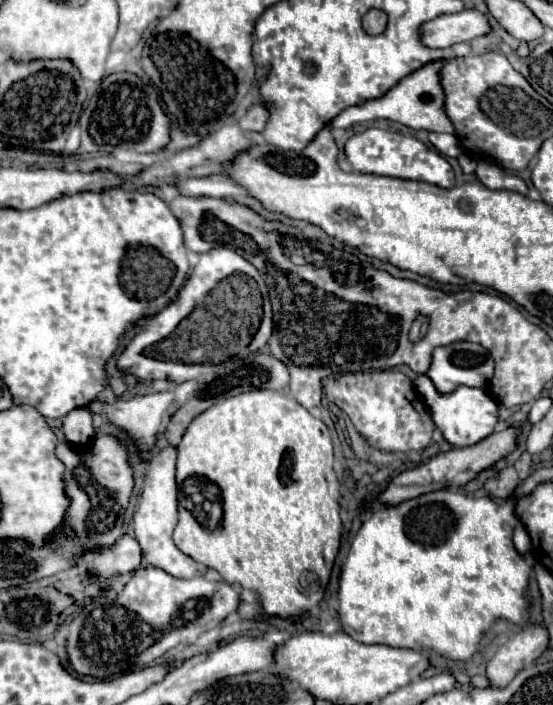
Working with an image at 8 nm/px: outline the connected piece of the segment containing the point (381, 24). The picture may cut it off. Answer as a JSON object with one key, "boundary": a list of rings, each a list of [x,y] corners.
{"boundary":[[[371,9],[365,17],[363,17],[363,29],[369,35],[379,35],[383,33],[387,27],[387,15],[379,9]]]}

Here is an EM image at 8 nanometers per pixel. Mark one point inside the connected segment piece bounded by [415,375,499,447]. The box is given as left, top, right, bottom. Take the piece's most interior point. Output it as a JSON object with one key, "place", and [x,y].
{"place":[468,415]}

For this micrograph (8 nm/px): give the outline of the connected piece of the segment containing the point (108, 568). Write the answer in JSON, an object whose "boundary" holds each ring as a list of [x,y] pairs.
{"boundary":[[[131,535],[119,537],[111,547],[85,551],[77,559],[77,567],[81,567],[89,575],[99,577],[117,577],[139,569],[140,564],[141,549]]]}

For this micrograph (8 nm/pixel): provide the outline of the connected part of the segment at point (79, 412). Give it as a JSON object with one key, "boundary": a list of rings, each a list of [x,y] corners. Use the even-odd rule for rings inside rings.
{"boundary":[[[83,407],[83,409],[73,409],[71,413],[67,413],[63,417],[63,433],[69,443],[77,447],[85,447],[95,433],[89,409]]]}

